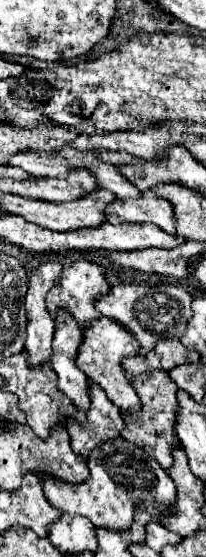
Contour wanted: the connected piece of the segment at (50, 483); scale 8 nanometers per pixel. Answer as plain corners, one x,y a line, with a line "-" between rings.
122,437
104,441
104,445
94,449
88,455
88,469
90,477
82,483
66,483
52,475
42,475
44,495
52,503
52,507
60,509
62,513
88,517
94,525
114,531
128,529
132,525
136,501
142,501
154,517
166,511
174,511
176,487
170,475
142,447
132,445

